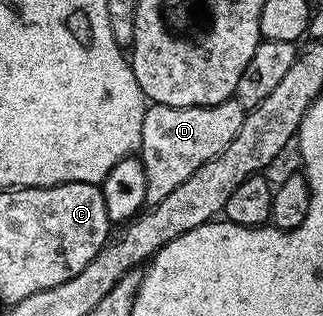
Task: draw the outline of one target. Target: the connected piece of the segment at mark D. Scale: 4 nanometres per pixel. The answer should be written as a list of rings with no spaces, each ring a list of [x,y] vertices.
[[[234,99],[210,107],[166,107],[149,104],[142,119],[142,139],[138,156],[146,171],[146,202],[156,205],[174,187],[182,187],[202,163],[226,151],[230,139],[238,135],[246,110]]]

